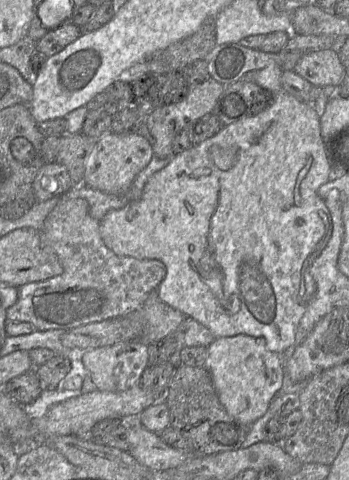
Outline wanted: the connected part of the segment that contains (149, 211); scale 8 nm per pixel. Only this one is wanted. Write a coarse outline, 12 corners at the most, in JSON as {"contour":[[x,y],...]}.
{"contour":[[312,105],[175,155],[100,220],[159,299],[281,355],[332,235]]}

